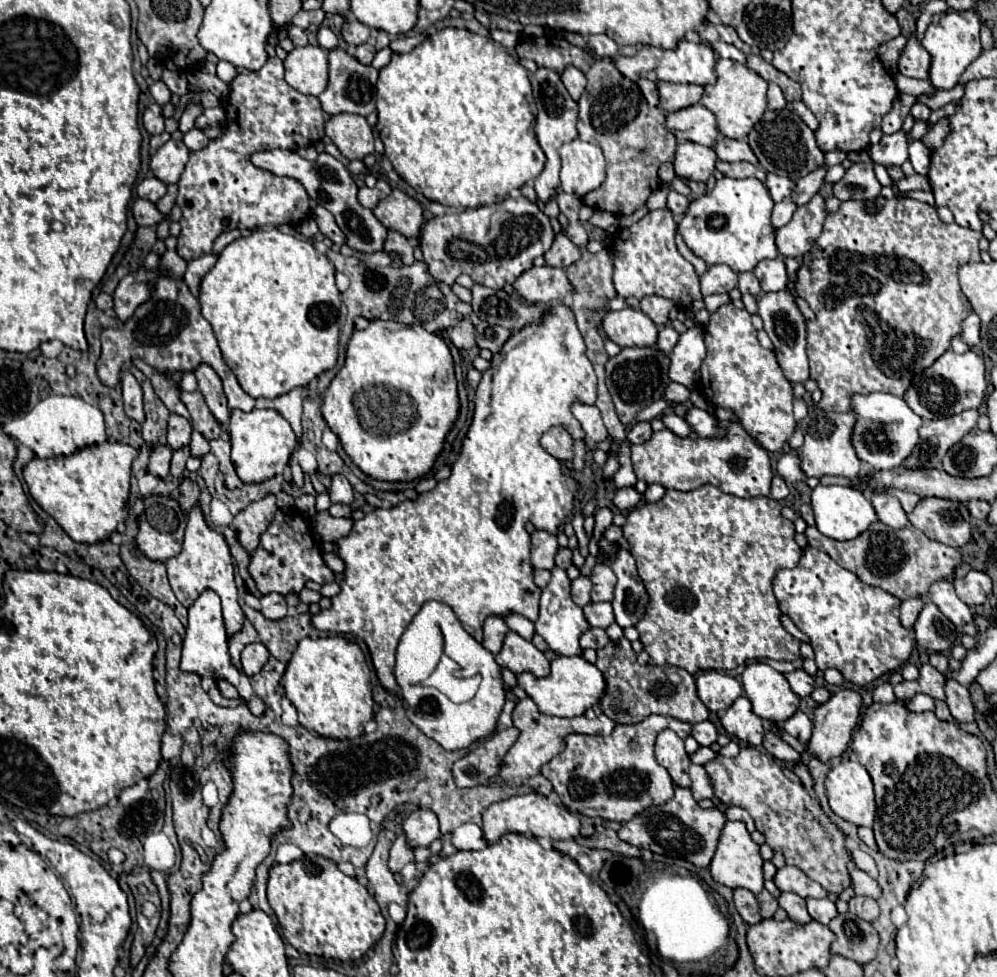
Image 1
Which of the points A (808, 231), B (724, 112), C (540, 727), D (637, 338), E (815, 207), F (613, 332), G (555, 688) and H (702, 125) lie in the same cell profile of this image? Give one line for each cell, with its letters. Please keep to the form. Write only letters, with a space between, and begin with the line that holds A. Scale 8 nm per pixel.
A E
B
C
D F
G
H

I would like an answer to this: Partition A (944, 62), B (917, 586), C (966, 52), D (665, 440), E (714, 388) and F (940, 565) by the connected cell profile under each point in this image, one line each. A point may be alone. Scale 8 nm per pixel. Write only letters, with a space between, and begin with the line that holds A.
A C
B F
D
E

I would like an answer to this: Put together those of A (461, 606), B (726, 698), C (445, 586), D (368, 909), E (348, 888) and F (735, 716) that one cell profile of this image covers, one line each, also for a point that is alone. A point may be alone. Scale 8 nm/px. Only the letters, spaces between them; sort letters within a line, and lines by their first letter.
A C
B
D E
F

